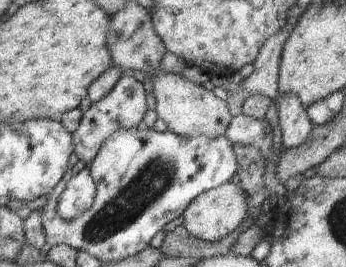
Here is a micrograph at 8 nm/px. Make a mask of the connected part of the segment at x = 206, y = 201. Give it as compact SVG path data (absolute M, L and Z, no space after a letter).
M225 182L208 189L195 197L184 212L185 221L182 224L188 235L205 242L217 242L229 236L245 220L248 204L247 193L233 182Z

